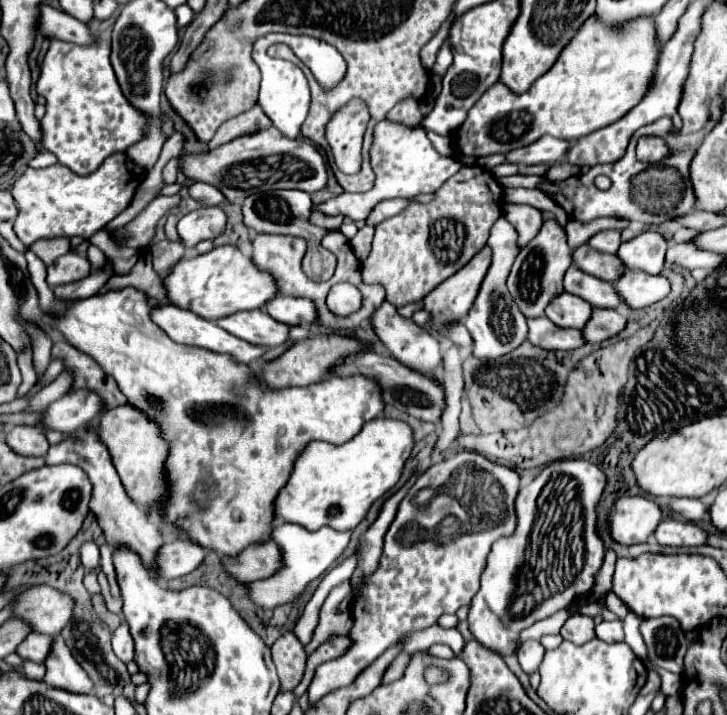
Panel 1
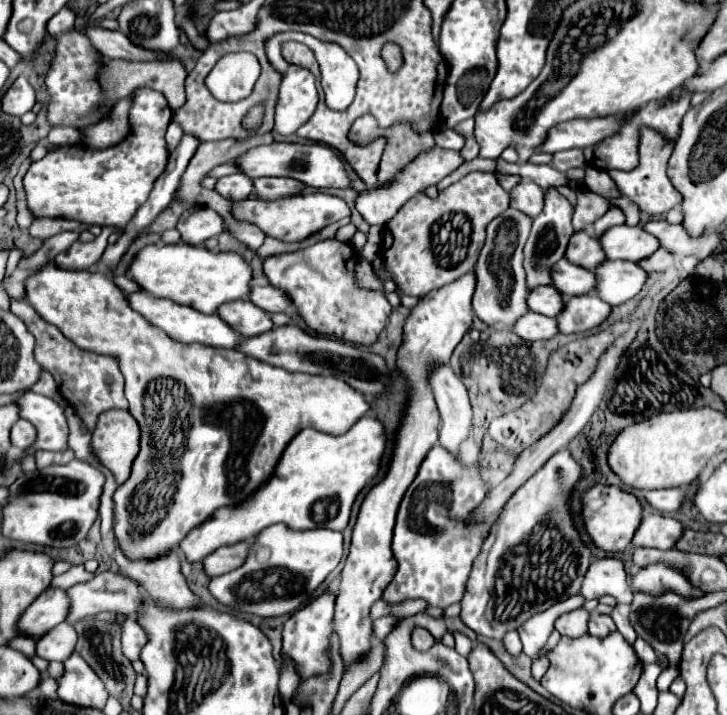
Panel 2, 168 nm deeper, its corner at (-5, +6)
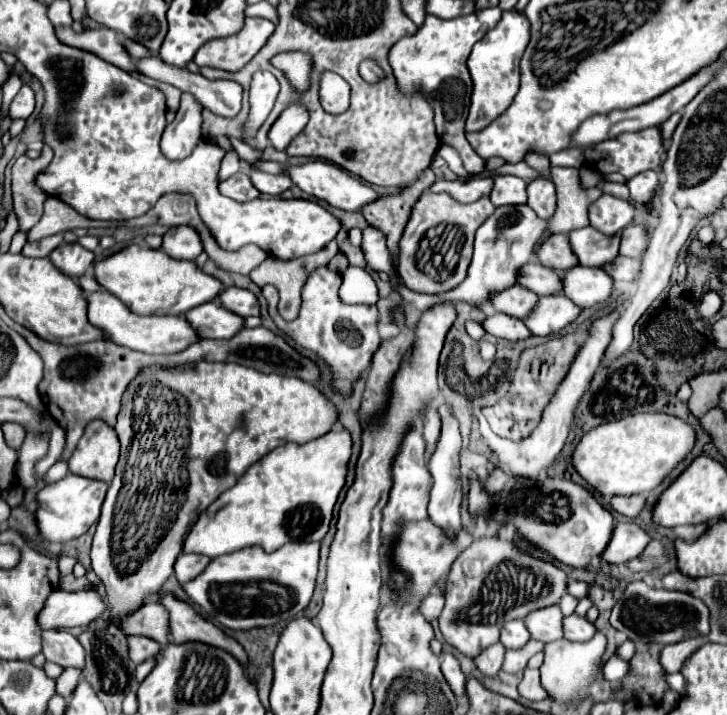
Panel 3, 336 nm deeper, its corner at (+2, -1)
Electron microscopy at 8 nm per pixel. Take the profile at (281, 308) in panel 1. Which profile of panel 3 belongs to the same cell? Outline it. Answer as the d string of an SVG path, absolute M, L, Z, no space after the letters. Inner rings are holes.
M224 288L220 294L218 294L218 302L242 316L242 318L248 318L248 316L260 316L260 306L258 306L258 300L256 296L250 292L250 290L242 290L242 288Z

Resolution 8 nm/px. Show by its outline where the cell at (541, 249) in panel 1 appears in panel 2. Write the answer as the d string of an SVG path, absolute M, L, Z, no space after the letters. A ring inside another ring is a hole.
M549 189L545 193L545 209L543 213L533 221L533 227L531 227L531 235L525 243L525 273L527 273L527 289L535 289L539 285L551 285L553 279L551 279L551 273L553 273L553 267L559 259L565 257L565 249L569 245L569 239L571 235L575 233L573 231L573 225L571 225L571 217L573 217L573 207L571 203L559 195L555 189Z

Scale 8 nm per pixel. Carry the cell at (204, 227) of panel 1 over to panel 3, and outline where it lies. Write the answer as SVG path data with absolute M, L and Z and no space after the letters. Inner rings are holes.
M188 226L170 228L164 234L162 250L174 260L190 260L190 262L194 262L202 252L200 236L196 234L196 230L190 230Z

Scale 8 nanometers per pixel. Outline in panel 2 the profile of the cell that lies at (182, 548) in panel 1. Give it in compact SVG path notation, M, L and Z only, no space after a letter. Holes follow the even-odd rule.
M369 415L359 419L345 435L339 435L339 437L321 433L315 429L303 429L291 439L287 449L283 451L283 455L279 459L279 467L275 469L275 475L269 479L267 485L263 485L255 495L251 495L251 499L247 499L247 503L243 503L243 507L215 511L205 523L201 523L199 527L195 527L193 531L187 533L187 537L179 543L179 549L183 551L183 555L189 563L197 563L197 561L203 561L207 555L211 555L215 549L219 549L223 545L233 545L233 543L239 543L245 539L253 539L255 535L259 535L265 527L269 527L273 523L287 523L291 529L331 527L335 531L343 531L349 523L351 509L353 509L357 495L371 479L377 477L379 463L385 455L385 447L387 447L385 425L377 417L369 417Z

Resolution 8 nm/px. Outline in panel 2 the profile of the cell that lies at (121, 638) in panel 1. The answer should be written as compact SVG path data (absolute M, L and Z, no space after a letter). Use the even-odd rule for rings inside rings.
M133 617L125 619L123 625L121 625L121 647L123 647L123 655L129 661L139 659L143 643L147 643L145 631L139 627L139 623Z

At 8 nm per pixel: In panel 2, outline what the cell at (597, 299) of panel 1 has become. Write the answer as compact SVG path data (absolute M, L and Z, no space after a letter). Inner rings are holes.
M561 259L555 265L555 283L559 291L563 291L567 297L575 295L587 295L595 289L597 285L597 275L589 269L573 265L569 259Z

